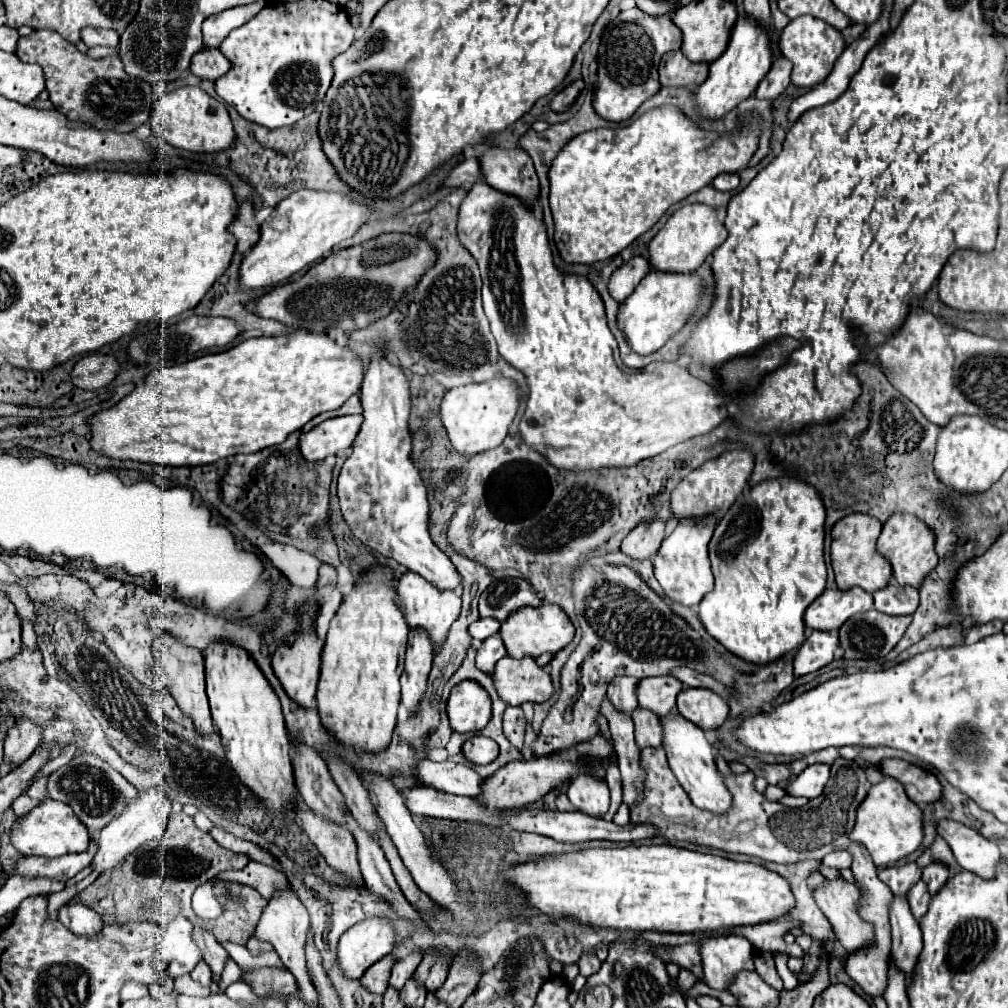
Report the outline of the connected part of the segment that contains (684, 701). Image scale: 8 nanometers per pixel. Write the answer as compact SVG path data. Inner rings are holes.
M682 689L678 693L678 713L700 729L718 729L728 717L728 703L710 689Z

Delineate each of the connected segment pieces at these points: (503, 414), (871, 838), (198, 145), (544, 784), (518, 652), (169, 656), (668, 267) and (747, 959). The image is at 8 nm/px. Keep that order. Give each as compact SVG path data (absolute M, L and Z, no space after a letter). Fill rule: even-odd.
M492 379L448 391L440 403L440 419L454 451L466 457L474 457L498 447L508 435L508 427L518 411L520 397L520 391L508 379Z
M886 777L878 785L872 785L868 791L868 797L862 801L856 813L856 825L854 831L850 833L850 839L862 843L874 865L884 867L884 865L894 865L914 853L924 839L924 829L922 829L922 811L920 807L906 795L906 789L900 781Z
M180 87L160 97L160 101L154 103L152 131L158 139L170 143L172 147L192 153L218 153L226 151L230 143L234 143L234 127L226 107L206 95L200 87Z
M594 735L592 739L588 741L582 741L578 745L572 745L568 749L560 749L560 751L554 751L546 757L532 757L532 759L520 759L520 761L512 761L508 763L506 767L498 769L492 777L488 777L482 785L482 795L478 795L476 799L480 803L486 803L488 807L506 807L506 809L518 809L518 807L524 807L528 803L534 803L538 799L542 799L548 791L552 791L554 787L560 787L564 783L568 783L570 779L574 779L574 775L578 773L588 773L588 775L594 775L596 779L602 779L606 777L606 767L610 765L614 757L614 745L604 737L604 735ZM582 753L588 753L588 755L594 755L594 759L598 759L598 765L580 765L580 755Z
M542 603L540 607L524 607L522 611L510 615L506 623L500 627L502 641L506 645L506 651L514 659L522 657L540 657L542 653L558 653L574 639L574 625L568 619L568 615L552 603Z
M162 633L158 637L158 641L154 643L154 659L166 671L168 691L176 699L178 707L182 709L182 713L186 717L190 717L190 721L194 723L196 731L202 737L212 735L214 733L214 725L212 725L212 719L210 719L210 707L208 707L208 697L206 697L206 679L204 679L206 675L204 675L204 657L202 657L202 653L198 649L184 647L172 635Z
M694 203L680 207L666 225L656 233L648 245L650 267L664 273L692 273L722 241L726 239L726 229L716 221L716 209Z
M718 935L702 941L702 981L718 991L728 991L740 971L754 971L754 947L738 935Z

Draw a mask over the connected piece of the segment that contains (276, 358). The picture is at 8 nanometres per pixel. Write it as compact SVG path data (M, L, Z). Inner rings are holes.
M292 331L286 337L248 339L248 341L242 341L240 345L236 345L236 347L224 351L224 353L202 355L202 357L196 357L196 359L180 363L180 365L172 365L172 367L152 371L146 377L146 383L142 387L136 387L130 395L126 395L122 401L118 401L112 409L106 409L106 411L100 411L100 413L88 417L88 427L90 427L88 443L90 443L92 451L102 453L102 455L112 457L112 459L120 459L120 461L154 463L154 465L164 465L164 467L208 465L208 463L216 463L216 461L232 457L232 455L258 453L258 451L262 451L266 447L282 443L290 433L300 431L304 427L304 423L308 423L312 417L316 417L316 415L320 415L324 411L338 409L350 395L354 395L360 389L360 383L362 383L362 363L360 363L360 359L350 349L338 347L328 335L310 335L308 331Z

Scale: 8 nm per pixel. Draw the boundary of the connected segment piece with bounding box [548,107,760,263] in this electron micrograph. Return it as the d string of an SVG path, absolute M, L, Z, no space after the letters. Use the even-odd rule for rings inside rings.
M658 107L626 127L594 129L576 135L558 157L552 161L550 179L550 209L554 215L554 241L562 261L566 263L598 263L618 255L638 235L646 233L670 205L710 185L720 173L738 173L746 169L754 147L758 145L758 119L746 119L742 131L734 135L706 133L686 119L676 107Z

